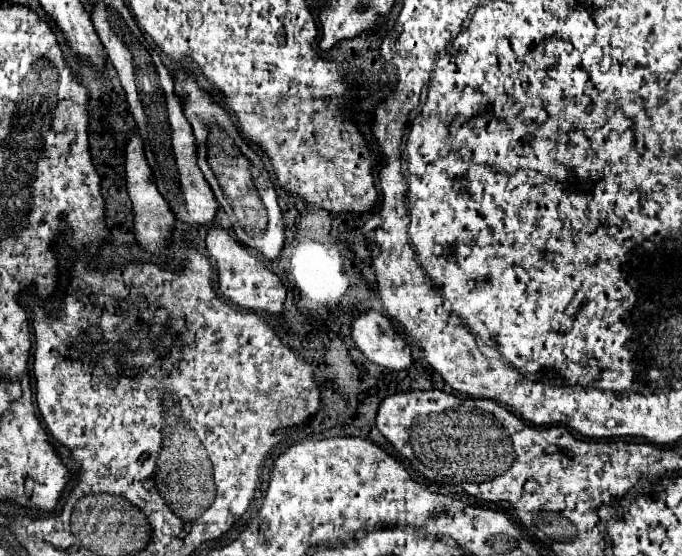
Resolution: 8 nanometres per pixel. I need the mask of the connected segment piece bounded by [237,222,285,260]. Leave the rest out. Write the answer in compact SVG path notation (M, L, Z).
M271 222L269 228L265 230L265 234L261 236L261 240L251 238L249 234L237 234L237 238L243 244L259 250L267 260L279 260L283 244L285 244L285 226L283 226L283 222Z

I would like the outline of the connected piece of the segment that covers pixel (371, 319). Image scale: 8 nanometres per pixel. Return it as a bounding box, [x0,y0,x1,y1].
[353,310,413,370]

